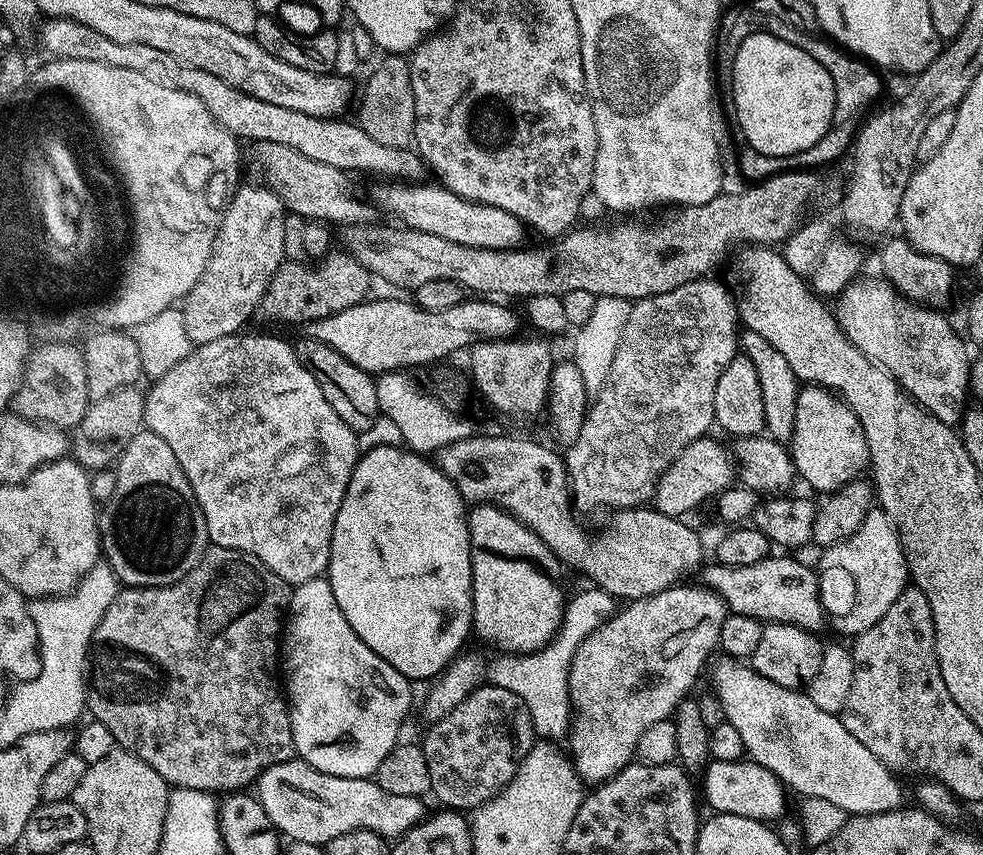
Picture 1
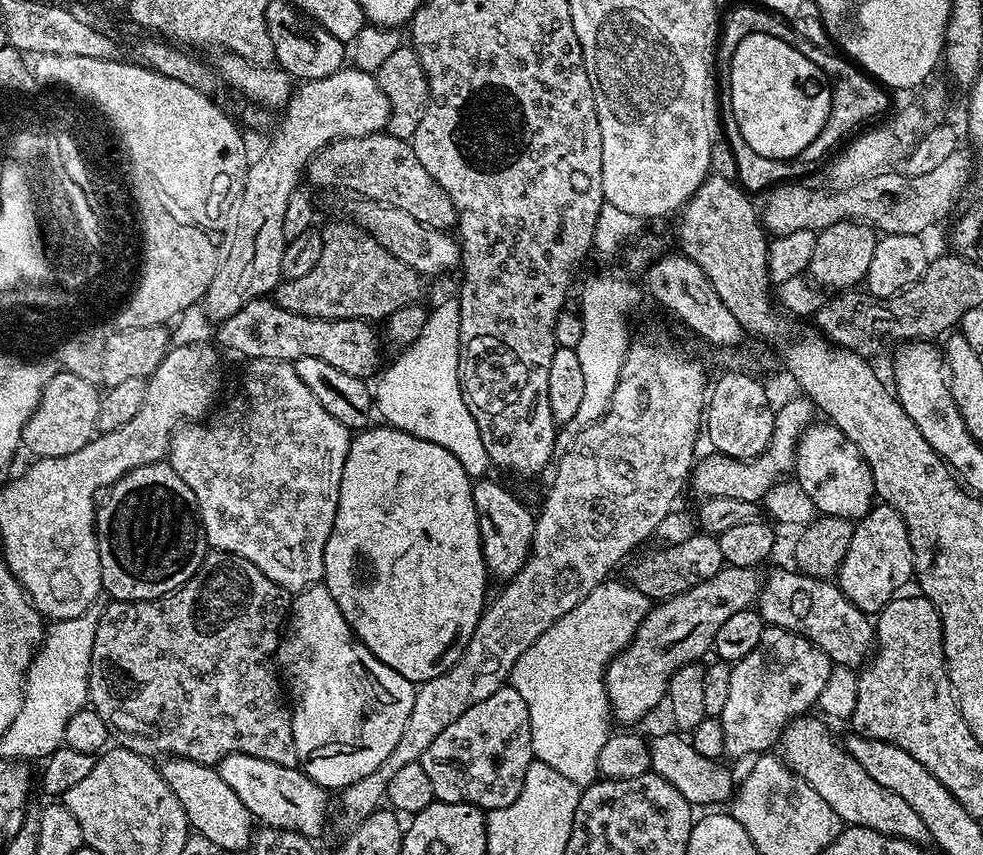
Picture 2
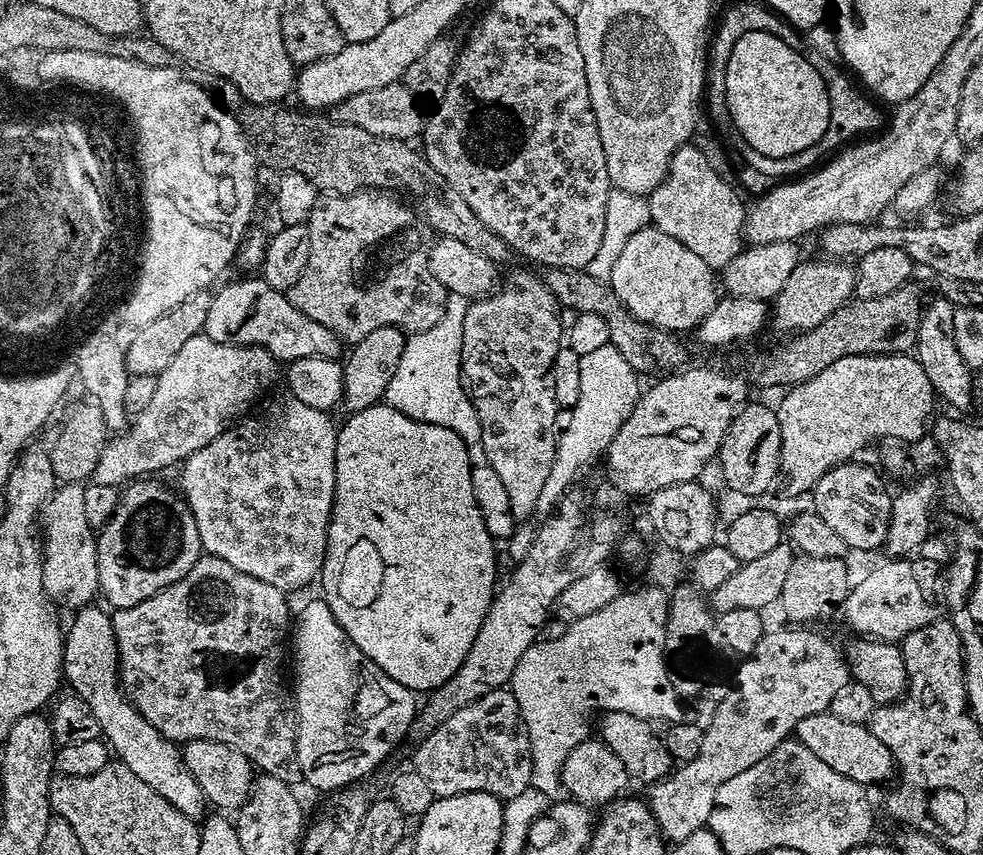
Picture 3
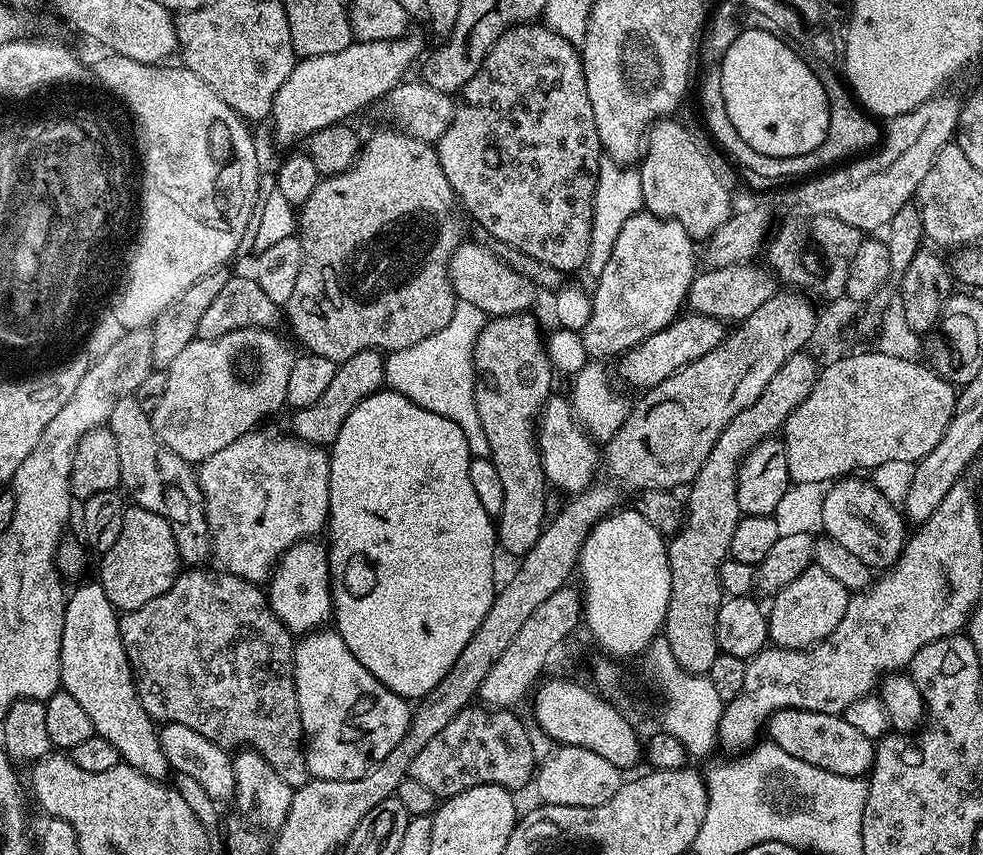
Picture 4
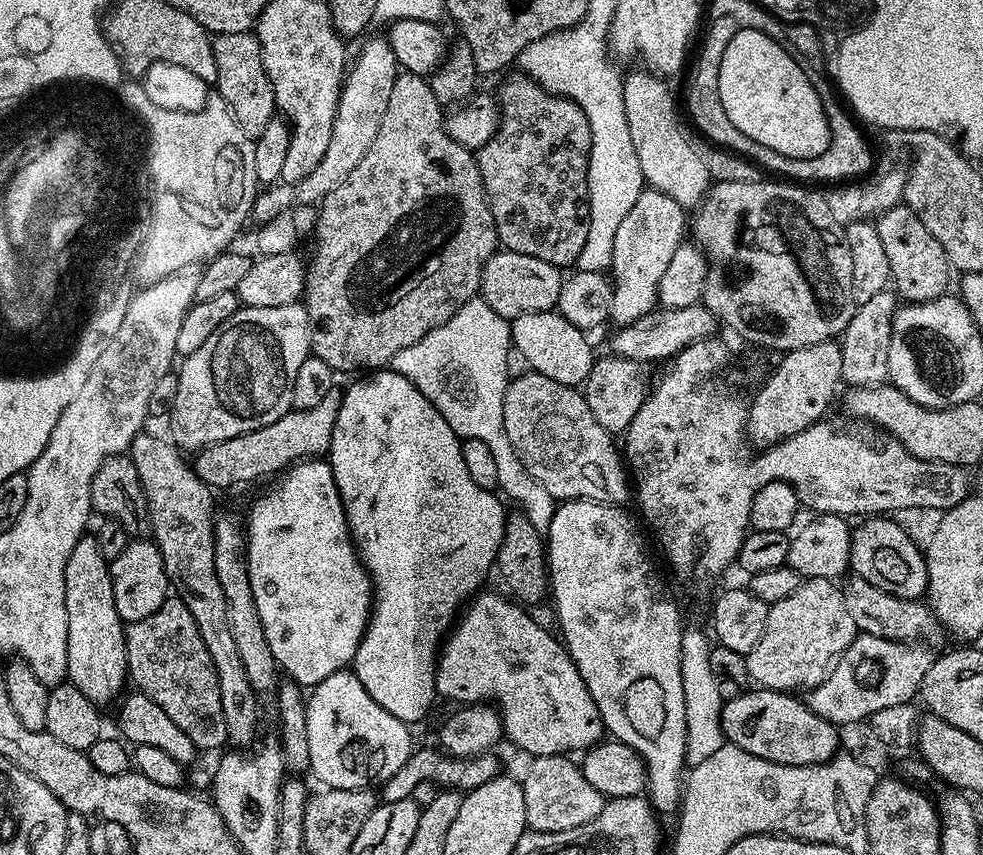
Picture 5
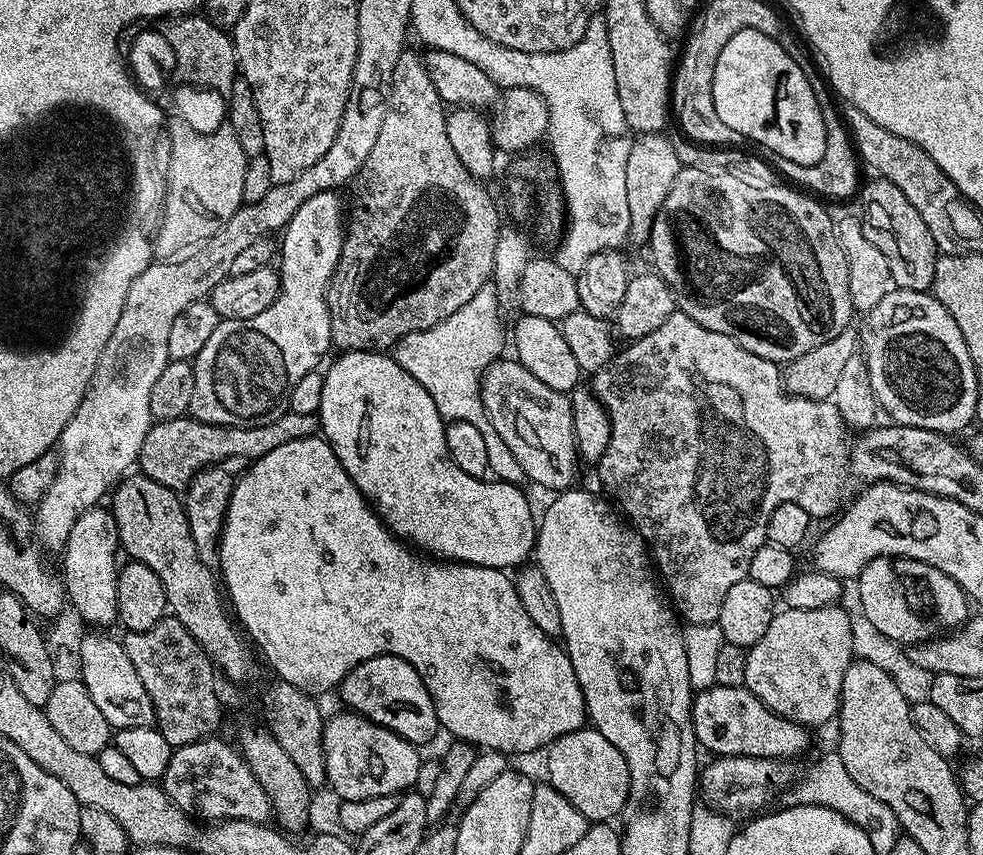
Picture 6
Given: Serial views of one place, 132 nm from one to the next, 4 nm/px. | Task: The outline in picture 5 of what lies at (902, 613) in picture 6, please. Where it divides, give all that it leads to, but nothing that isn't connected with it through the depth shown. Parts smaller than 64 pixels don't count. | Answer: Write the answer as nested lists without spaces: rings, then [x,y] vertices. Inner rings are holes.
[[[884,514],[861,519],[857,523],[860,525],[852,528],[848,562],[851,571],[866,578],[870,586],[878,586],[878,590],[886,590],[903,600],[920,600],[928,588],[924,554],[921,545],[916,545],[911,534],[896,520],[899,519]]]

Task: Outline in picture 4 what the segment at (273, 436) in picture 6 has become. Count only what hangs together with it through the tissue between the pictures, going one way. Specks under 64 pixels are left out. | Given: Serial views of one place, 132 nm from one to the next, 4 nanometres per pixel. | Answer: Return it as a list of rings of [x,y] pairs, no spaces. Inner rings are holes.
[[[367,348],[364,352],[343,357],[337,363],[334,378],[328,389],[323,392],[322,398],[318,398],[314,406],[301,408],[291,413],[293,428],[291,431],[296,439],[317,446],[330,446],[334,443],[338,438],[338,430],[342,430],[342,422],[350,418],[350,410],[354,410],[354,406],[358,406],[358,402],[362,402],[370,394],[381,391],[385,387],[385,359],[385,353],[375,348]]]

